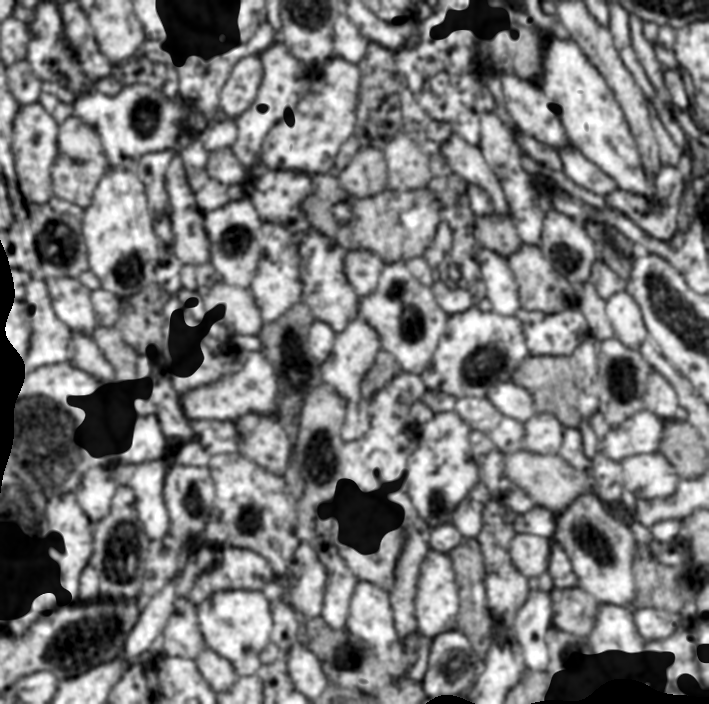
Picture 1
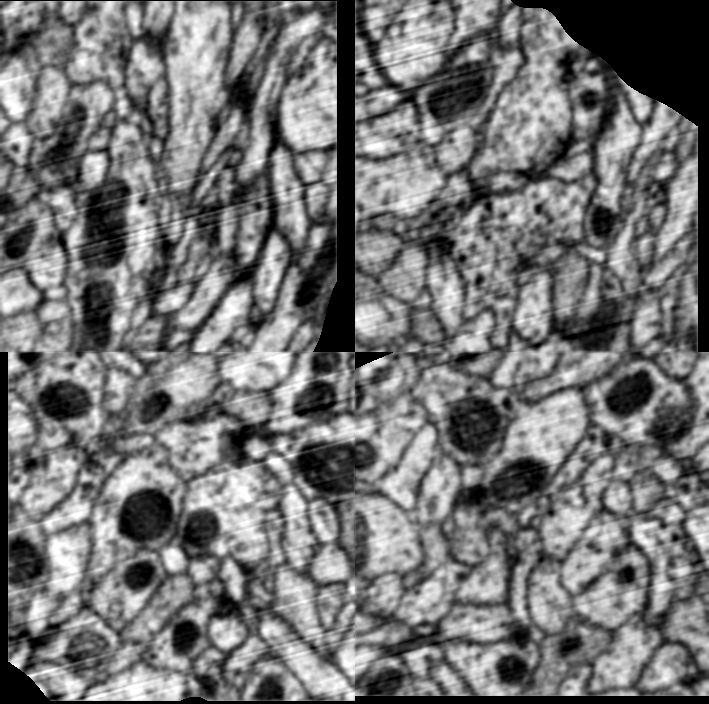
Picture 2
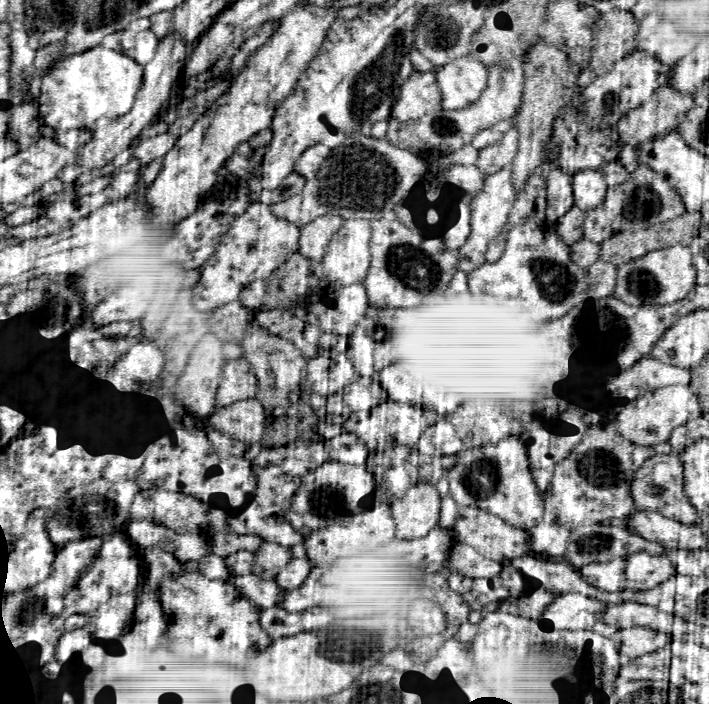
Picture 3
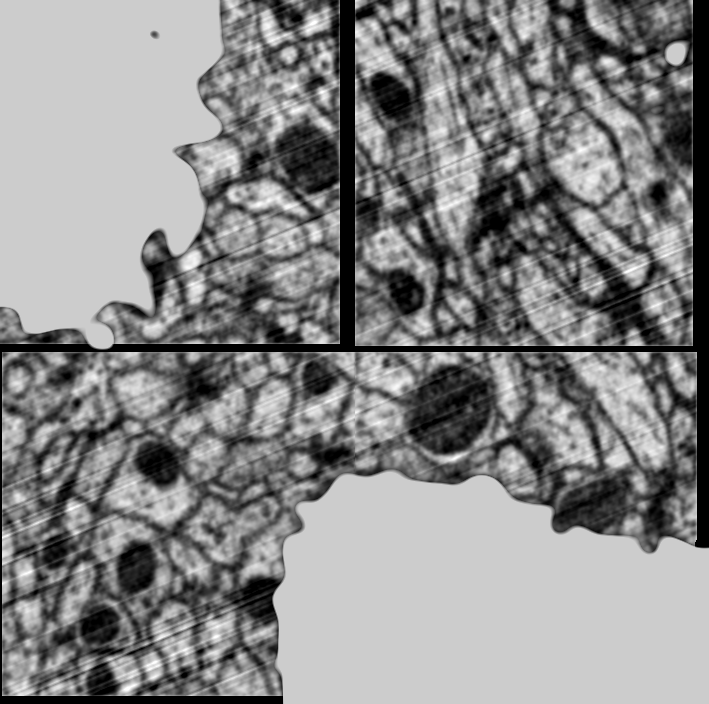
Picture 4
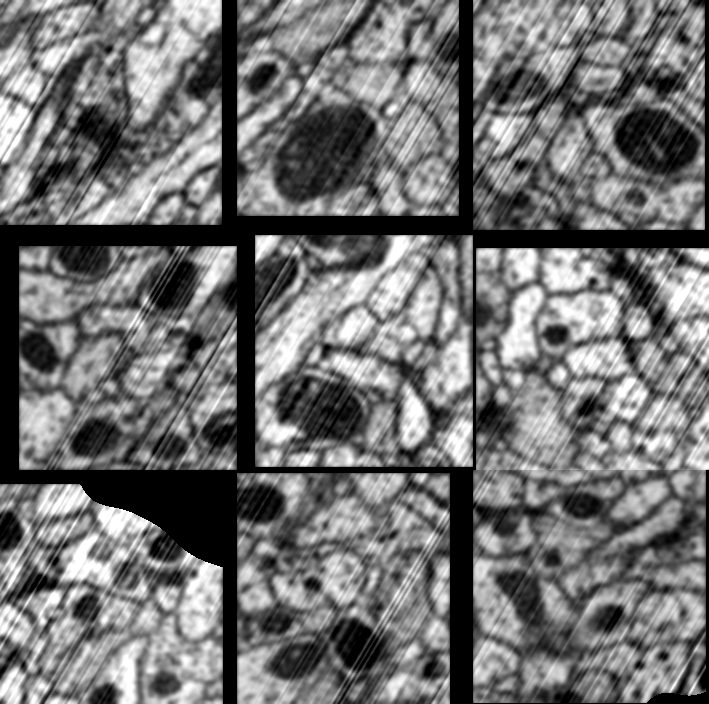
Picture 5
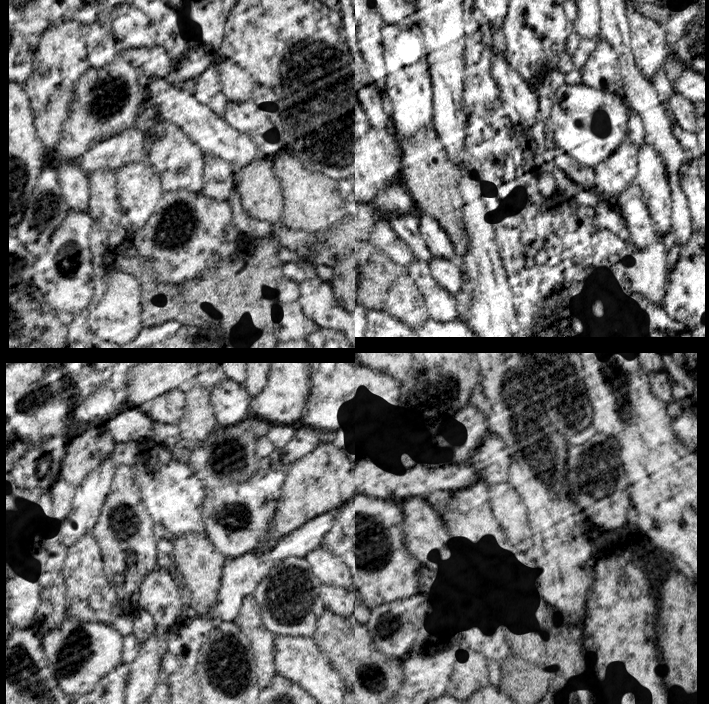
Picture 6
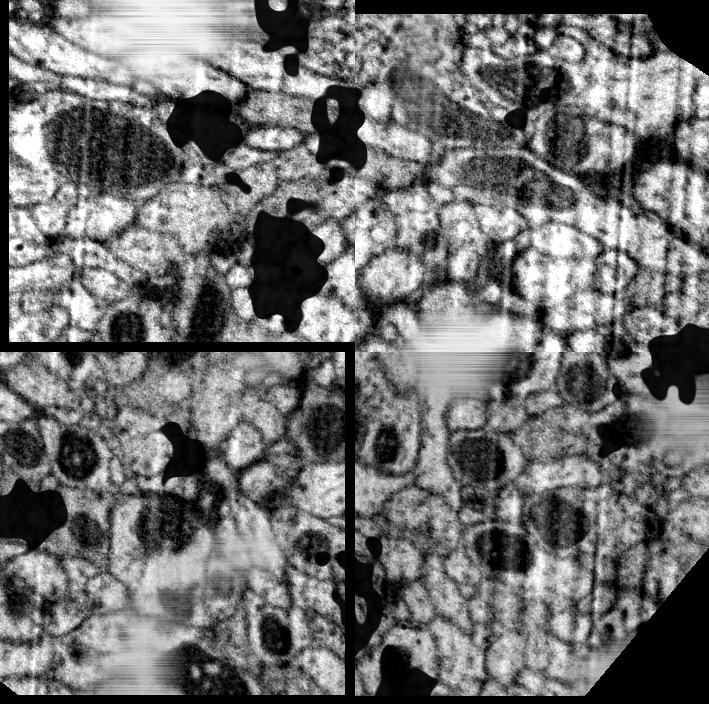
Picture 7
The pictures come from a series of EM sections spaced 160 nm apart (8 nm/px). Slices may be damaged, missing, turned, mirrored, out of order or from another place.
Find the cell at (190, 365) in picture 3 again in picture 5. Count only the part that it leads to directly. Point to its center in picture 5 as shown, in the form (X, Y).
(386, 184)

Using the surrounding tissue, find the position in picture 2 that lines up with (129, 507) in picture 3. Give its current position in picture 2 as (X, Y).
(426, 112)

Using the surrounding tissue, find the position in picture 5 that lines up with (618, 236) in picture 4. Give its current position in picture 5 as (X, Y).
(52, 69)

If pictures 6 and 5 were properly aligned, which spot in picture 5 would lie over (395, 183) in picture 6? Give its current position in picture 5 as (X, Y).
(364, 48)

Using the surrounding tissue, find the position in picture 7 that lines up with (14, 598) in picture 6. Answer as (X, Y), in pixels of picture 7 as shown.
(312, 678)

